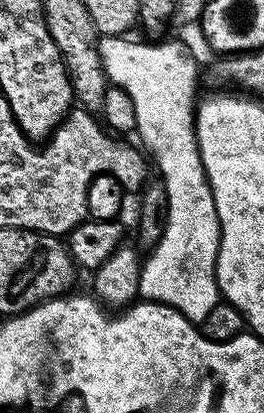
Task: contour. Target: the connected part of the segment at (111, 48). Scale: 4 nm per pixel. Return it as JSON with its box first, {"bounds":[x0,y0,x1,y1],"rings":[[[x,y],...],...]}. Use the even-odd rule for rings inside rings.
{"bounds":[97,36,221,324],"rings":[[[105,36],[98,41],[97,52],[101,68],[112,85],[123,88],[127,96],[131,96],[131,101],[135,104],[136,137],[141,137],[140,145],[147,151],[148,157],[157,161],[157,170],[161,173],[159,178],[167,196],[167,224],[161,242],[144,259],[141,267],[140,297],[175,308],[190,322],[200,324],[219,300],[217,253],[221,243],[221,225],[197,147],[195,97],[193,98],[197,62],[193,59],[192,52],[181,42],[161,42],[158,46],[152,46],[149,42],[128,42],[127,39],[125,36]]]}

